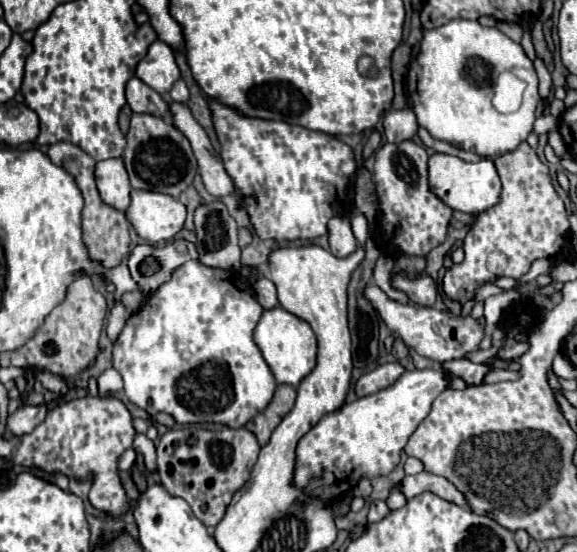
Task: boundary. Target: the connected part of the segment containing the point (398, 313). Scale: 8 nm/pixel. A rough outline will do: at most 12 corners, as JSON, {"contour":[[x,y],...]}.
{"contour":[[365,299],[407,347],[439,363],[477,351],[483,319]]}

